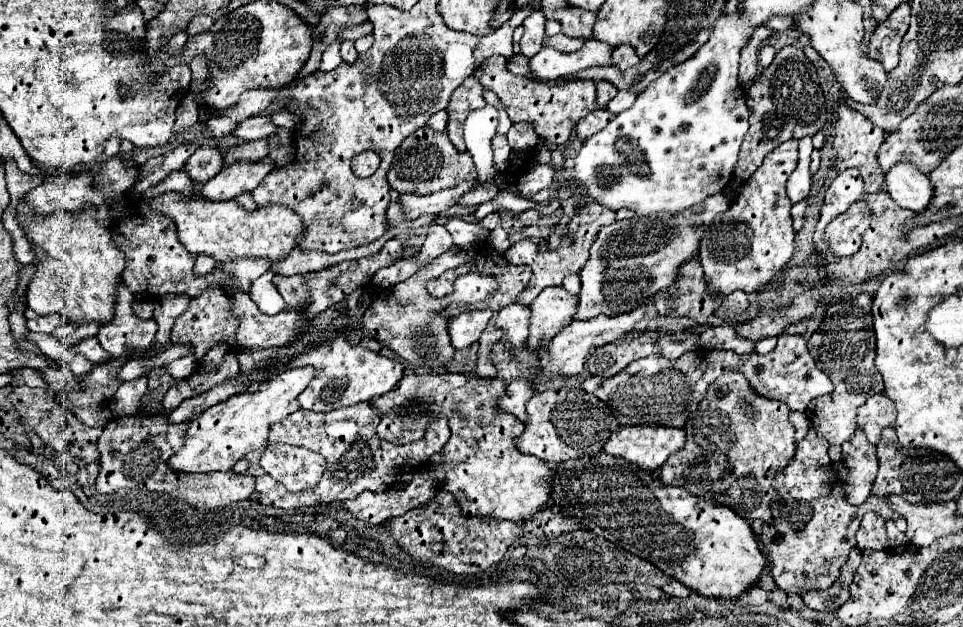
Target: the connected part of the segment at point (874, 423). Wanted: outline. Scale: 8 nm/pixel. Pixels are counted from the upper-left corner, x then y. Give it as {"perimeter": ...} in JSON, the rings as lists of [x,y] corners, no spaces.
{"perimeter":[[[883,393],[873,395],[867,399],[867,403],[863,407],[859,407],[859,427],[865,431],[867,439],[877,445],[881,439],[881,431],[885,427],[891,427],[895,423],[897,417],[897,409],[895,403],[885,397]]]}

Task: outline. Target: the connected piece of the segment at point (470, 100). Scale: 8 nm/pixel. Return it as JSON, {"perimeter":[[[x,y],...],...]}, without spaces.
{"perimeter":[[[473,75],[463,81],[457,91],[451,95],[449,105],[447,105],[447,113],[449,113],[449,121],[447,121],[447,135],[451,139],[451,143],[459,149],[465,151],[465,141],[463,141],[463,123],[467,119],[467,115],[479,107],[485,107],[485,97],[483,97],[483,85],[479,83],[479,79],[475,79]]]}

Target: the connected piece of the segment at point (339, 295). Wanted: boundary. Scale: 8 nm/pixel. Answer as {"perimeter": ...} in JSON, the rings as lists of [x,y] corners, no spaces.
{"perimeter":[[[391,239],[383,245],[383,249],[371,257],[365,257],[365,259],[357,259],[357,261],[345,261],[345,263],[339,263],[335,267],[329,267],[329,269],[323,269],[323,271],[317,271],[317,273],[307,273],[307,275],[295,275],[295,277],[283,277],[283,275],[275,275],[273,277],[273,283],[277,287],[277,291],[281,293],[281,297],[285,299],[287,307],[295,307],[299,303],[307,303],[307,317],[309,315],[317,315],[325,309],[329,309],[331,305],[343,301],[351,291],[367,285],[371,281],[371,277],[383,269],[383,267],[389,267],[391,263],[399,261],[399,251],[403,251],[403,243],[399,239]]]}

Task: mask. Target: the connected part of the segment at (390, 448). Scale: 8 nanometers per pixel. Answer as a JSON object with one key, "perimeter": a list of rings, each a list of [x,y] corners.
{"perimeter":[[[357,403],[355,407],[343,407],[335,409],[331,413],[311,413],[311,411],[295,411],[287,415],[283,421],[275,423],[269,431],[269,443],[291,443],[299,447],[307,447],[311,451],[317,451],[327,461],[327,471],[321,477],[321,483],[313,491],[289,493],[283,489],[281,483],[267,477],[267,473],[259,465],[259,457],[263,455],[263,449],[247,453],[249,469],[247,473],[255,477],[255,491],[259,493],[259,501],[263,505],[286,510],[300,509],[303,507],[315,507],[319,503],[331,503],[333,501],[345,501],[355,499],[361,491],[373,491],[381,493],[385,489],[391,489],[395,485],[397,475],[413,471],[423,467],[423,463],[429,461],[431,455],[439,453],[443,445],[449,441],[449,425],[447,419],[435,419],[429,423],[425,437],[411,445],[391,445],[383,443],[375,435],[375,427],[379,425],[379,413],[371,407],[371,403]]]}

